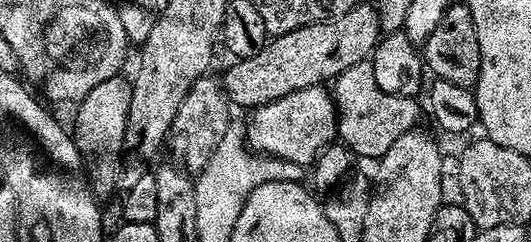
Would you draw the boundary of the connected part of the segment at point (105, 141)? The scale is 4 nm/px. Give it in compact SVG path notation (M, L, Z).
M117 76L110 80L102 80L85 98L80 99L75 107L76 119L70 125L70 133L80 153L80 161L84 164L84 172L92 194L98 200L108 200L118 190L118 175L122 169L124 153L124 137L126 136L126 116L130 116L130 96L132 82Z

